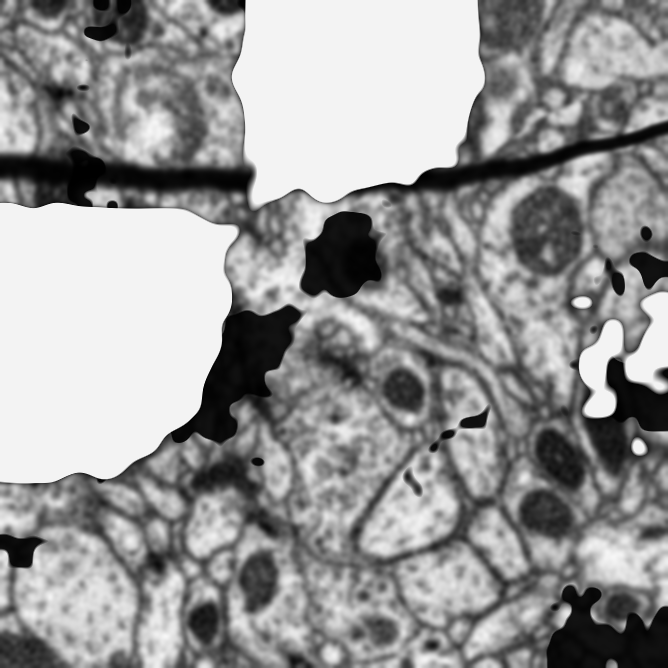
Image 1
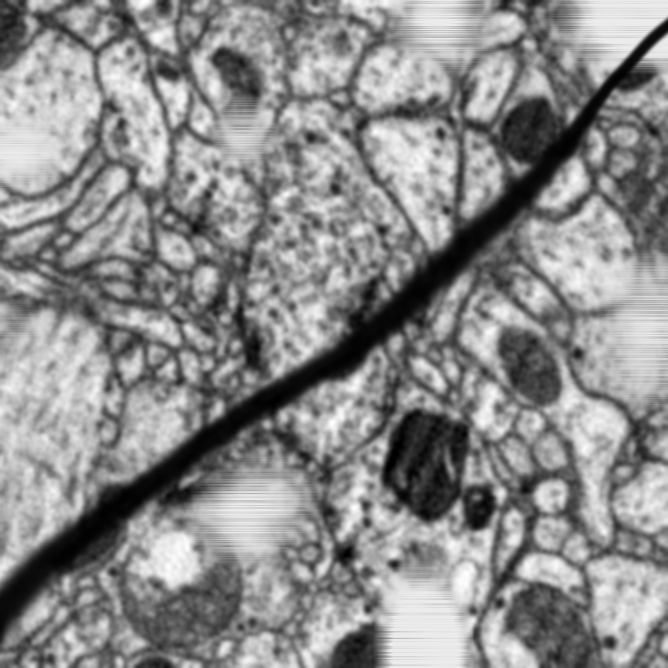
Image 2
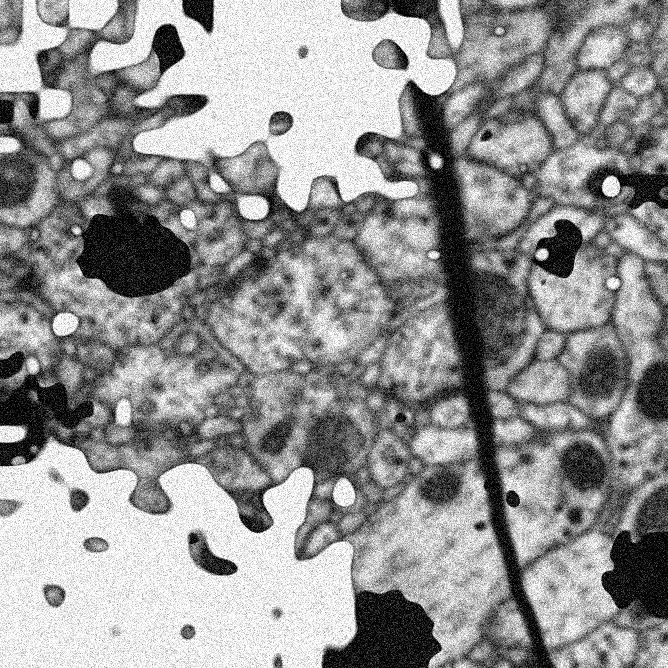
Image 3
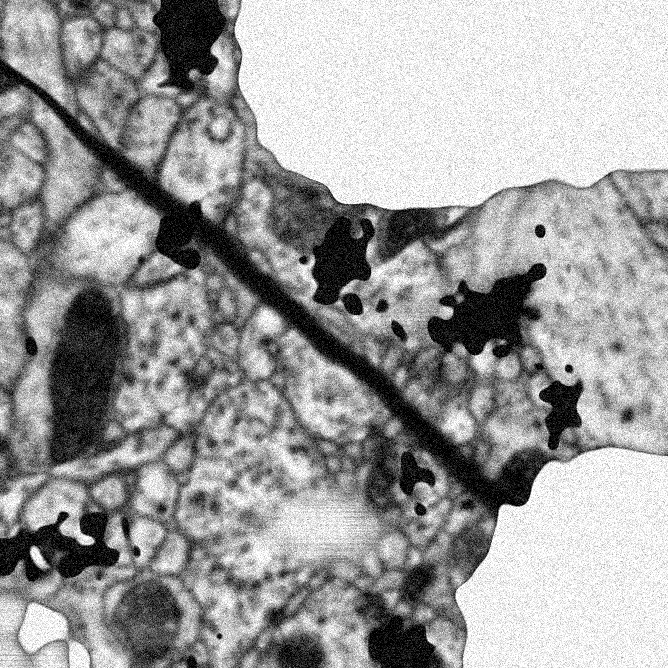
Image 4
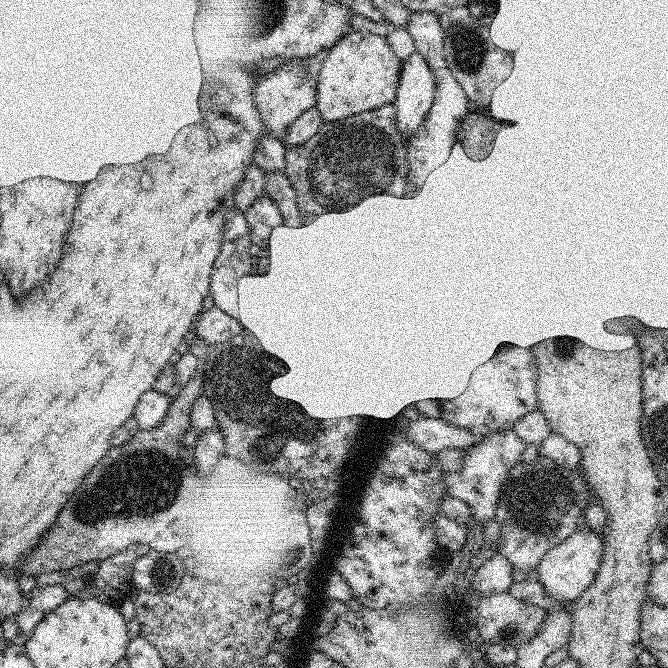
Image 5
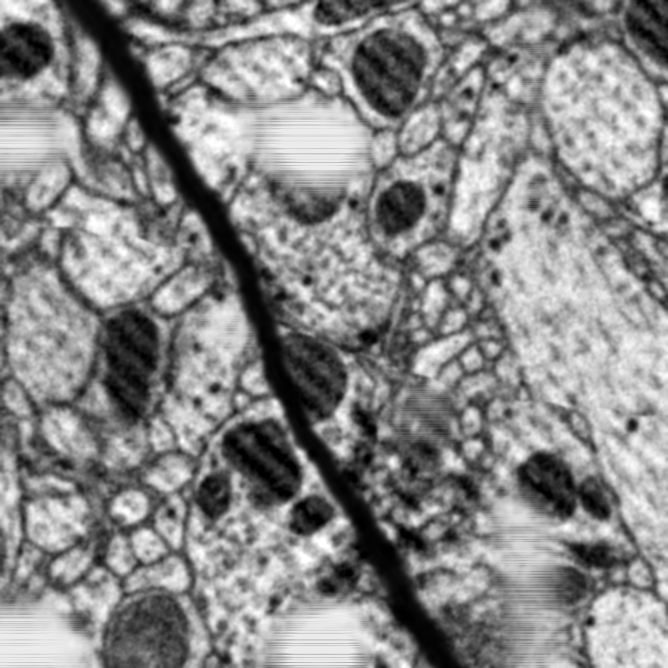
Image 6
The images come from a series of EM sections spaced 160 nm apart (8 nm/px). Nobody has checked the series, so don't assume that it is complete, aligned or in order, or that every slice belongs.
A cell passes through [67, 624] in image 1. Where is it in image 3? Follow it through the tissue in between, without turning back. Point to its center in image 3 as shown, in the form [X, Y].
[579, 585]

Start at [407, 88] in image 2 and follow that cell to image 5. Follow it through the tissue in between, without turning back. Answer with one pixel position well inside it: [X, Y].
[361, 73]

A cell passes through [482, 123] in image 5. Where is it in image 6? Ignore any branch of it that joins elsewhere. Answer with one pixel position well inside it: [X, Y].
[211, 150]

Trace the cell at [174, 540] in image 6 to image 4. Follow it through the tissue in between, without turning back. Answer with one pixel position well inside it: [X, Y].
[157, 488]

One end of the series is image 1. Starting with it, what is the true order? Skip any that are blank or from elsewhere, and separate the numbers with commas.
1, 2, 6, 4, 3, 5

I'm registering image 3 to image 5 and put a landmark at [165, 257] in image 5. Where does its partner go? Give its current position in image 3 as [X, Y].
[469, 497]

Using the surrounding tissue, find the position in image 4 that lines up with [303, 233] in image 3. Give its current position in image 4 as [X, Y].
[231, 363]

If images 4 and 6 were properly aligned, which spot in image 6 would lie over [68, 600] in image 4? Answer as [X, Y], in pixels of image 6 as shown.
[80, 612]

